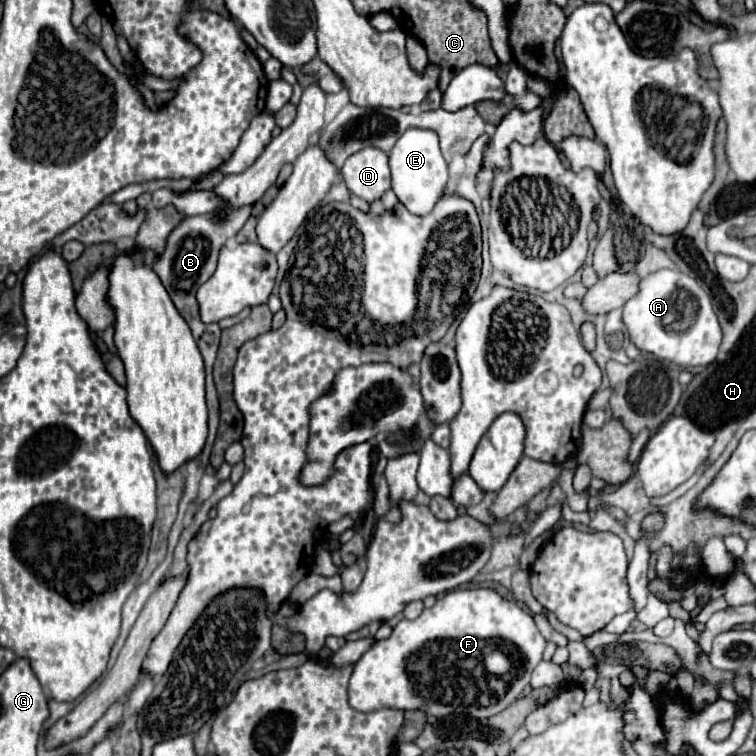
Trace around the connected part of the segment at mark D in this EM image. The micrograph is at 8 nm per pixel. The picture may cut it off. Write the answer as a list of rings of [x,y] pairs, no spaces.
[[[367,147],[351,155],[341,173],[349,191],[365,201],[379,201],[383,193],[391,189],[387,155],[375,147]]]

